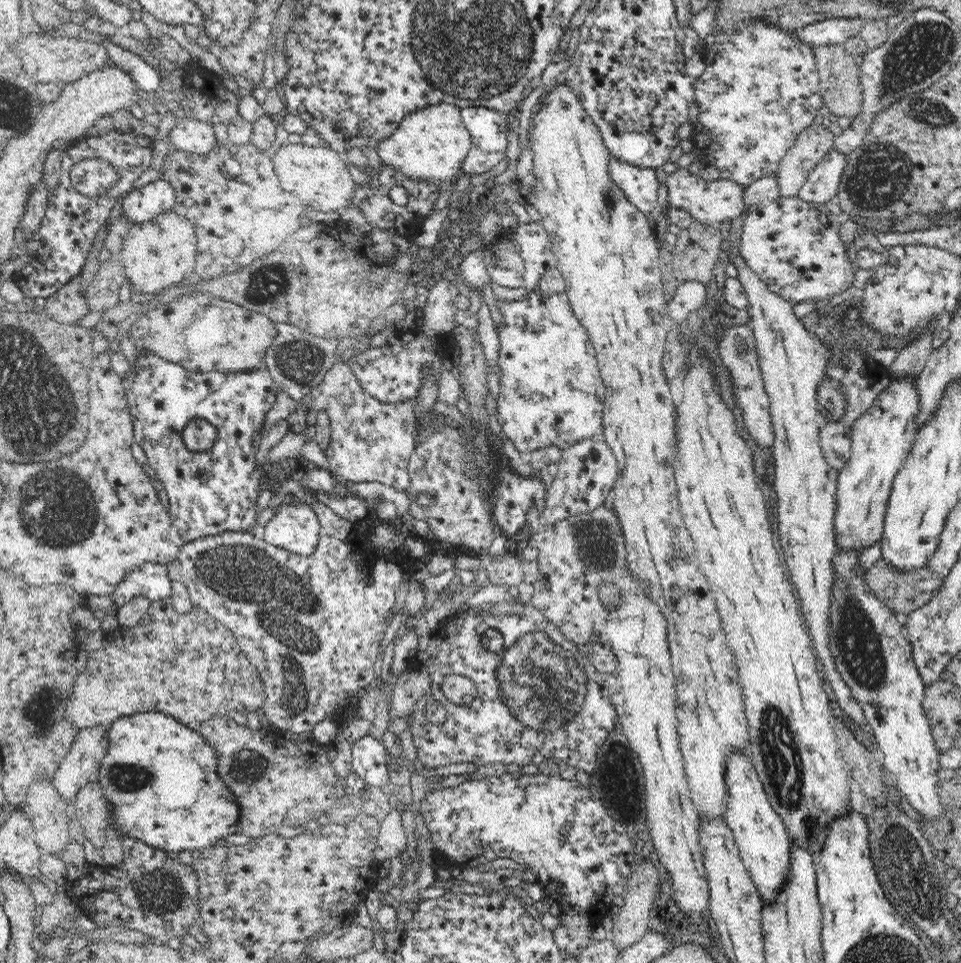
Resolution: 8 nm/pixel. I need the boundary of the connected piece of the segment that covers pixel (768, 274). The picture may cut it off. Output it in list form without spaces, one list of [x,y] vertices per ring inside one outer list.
[[[782,197],[774,201],[766,202],[760,205],[756,205],[752,210],[749,211],[745,219],[743,220],[743,231],[741,234],[741,243],[739,246],[739,253],[744,258],[745,263],[748,264],[755,274],[763,280],[768,287],[768,290],[775,292],[782,298],[789,300],[790,302],[806,302],[807,300],[812,301],[816,304],[817,308],[830,307],[829,299],[836,295],[844,293],[848,288],[852,286],[854,280],[854,274],[856,274],[856,268],[849,257],[848,248],[841,239],[841,223],[842,217],[835,215],[830,209],[827,208],[826,204],[816,204],[814,202],[806,202],[796,197]]]

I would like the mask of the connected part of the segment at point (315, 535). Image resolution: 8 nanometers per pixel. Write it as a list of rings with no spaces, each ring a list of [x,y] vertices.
[[[293,497],[292,505],[280,506],[260,535],[266,544],[306,557],[319,544],[320,530],[322,528],[311,502],[307,505]]]

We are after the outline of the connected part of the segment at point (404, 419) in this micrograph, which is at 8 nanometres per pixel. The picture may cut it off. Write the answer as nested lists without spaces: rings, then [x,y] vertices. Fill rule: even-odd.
[[[339,353],[322,382],[317,387],[311,388],[309,407],[312,414],[318,410],[326,410],[331,420],[331,441],[325,450],[325,455],[328,457],[329,470],[333,474],[347,482],[380,482],[380,484],[393,486],[398,491],[406,488],[409,478],[407,464],[417,445],[416,402],[404,401],[386,404],[371,397],[359,385],[354,371],[350,368],[349,361],[344,361]]]

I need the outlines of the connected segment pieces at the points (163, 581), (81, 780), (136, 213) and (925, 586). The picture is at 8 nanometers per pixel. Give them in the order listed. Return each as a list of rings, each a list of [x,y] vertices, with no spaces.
[[[147,562],[134,568],[118,585],[116,596],[122,596],[124,602],[132,600],[134,597],[144,597],[150,602],[154,602],[164,597],[170,597],[172,581],[168,578],[167,568],[160,563]]]
[[[103,726],[81,729],[54,774],[54,786],[61,798],[72,800],[83,786],[97,779],[106,746],[106,730]]]
[[[158,180],[153,184],[136,188],[122,198],[120,216],[131,225],[139,225],[154,220],[159,214],[172,210],[175,192],[170,183]]]
[[[882,558],[866,572],[865,577],[867,591],[880,599],[882,603],[892,606],[902,616],[922,608],[932,597],[938,584],[939,581],[927,569],[914,569],[911,572],[901,574],[901,572],[895,572]]]

